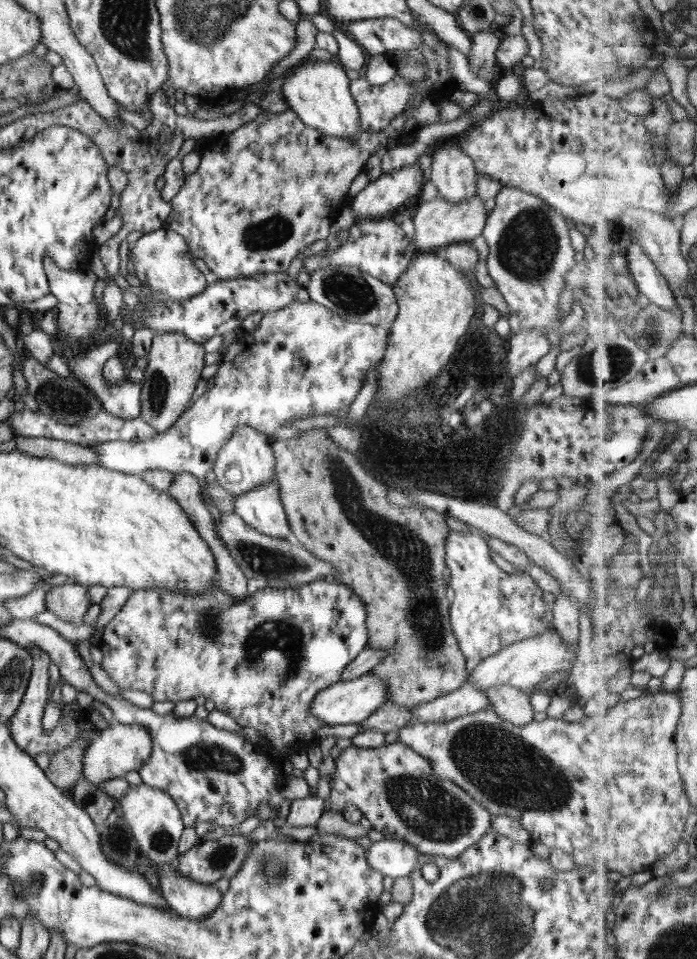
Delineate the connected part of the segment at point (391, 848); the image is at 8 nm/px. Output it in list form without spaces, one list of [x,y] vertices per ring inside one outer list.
[[[385,839],[366,848],[366,859],[383,876],[392,878],[409,877],[416,868],[419,852],[408,843]]]

